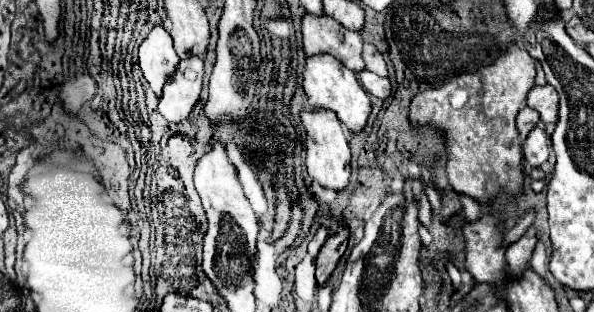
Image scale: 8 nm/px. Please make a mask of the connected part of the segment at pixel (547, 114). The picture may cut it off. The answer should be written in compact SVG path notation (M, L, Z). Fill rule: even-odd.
M535 85L527 95L527 105L539 111L545 125L555 125L559 119L559 97L551 85Z

